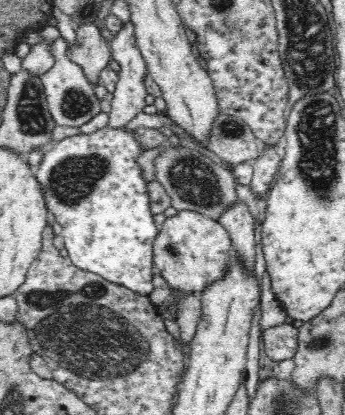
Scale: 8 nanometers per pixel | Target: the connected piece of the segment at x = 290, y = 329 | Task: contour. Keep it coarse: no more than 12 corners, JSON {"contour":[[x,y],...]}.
{"contour":[[283,323],[262,331],[266,354],[273,361],[298,351],[298,329]]}

